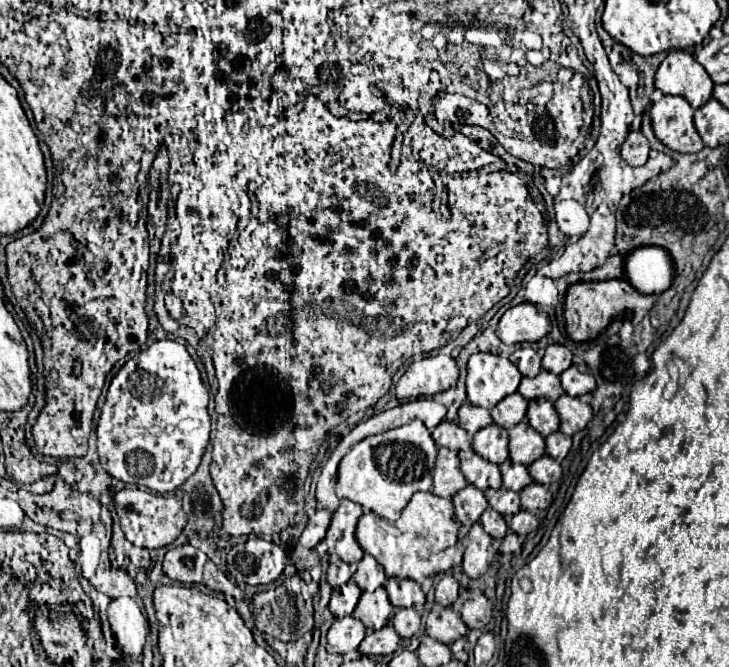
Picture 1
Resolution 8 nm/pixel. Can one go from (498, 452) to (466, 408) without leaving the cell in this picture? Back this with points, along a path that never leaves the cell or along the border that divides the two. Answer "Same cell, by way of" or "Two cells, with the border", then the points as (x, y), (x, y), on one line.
Two cells, with the border (471, 437), (474, 437), (474, 434), (476, 434), (478, 430), (486, 428), (486, 426), (490, 426), (490, 424), (493, 423)

